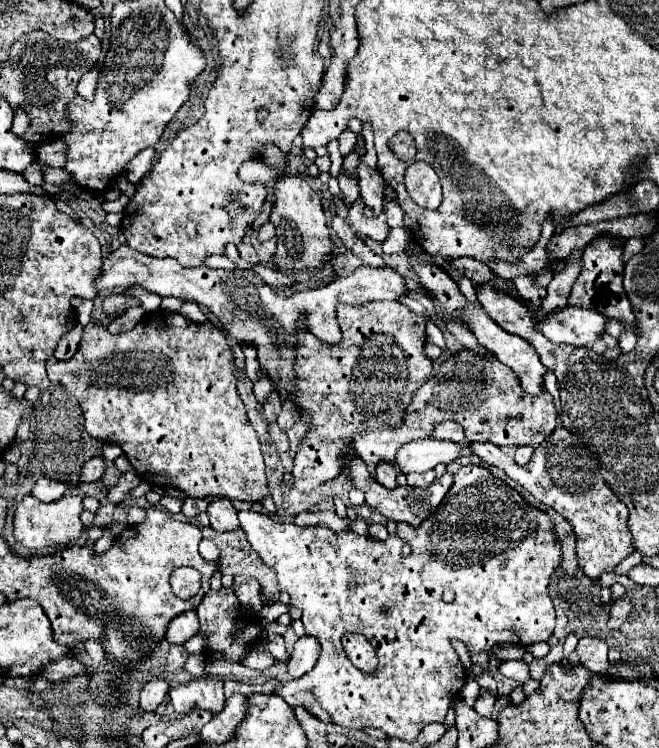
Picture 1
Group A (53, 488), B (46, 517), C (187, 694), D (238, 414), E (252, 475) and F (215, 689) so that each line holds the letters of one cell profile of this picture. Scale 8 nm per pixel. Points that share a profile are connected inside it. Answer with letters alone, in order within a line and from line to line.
A
B
C F
D E

